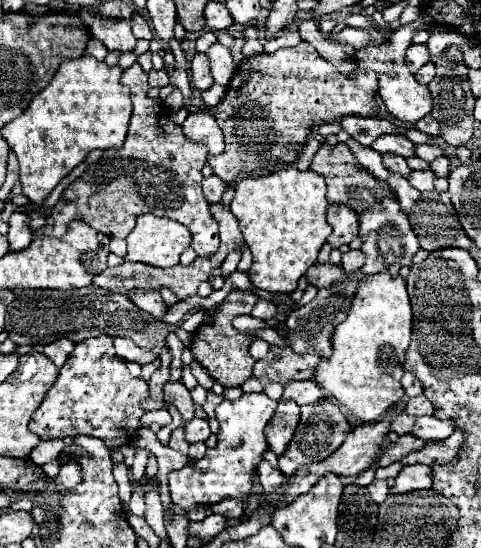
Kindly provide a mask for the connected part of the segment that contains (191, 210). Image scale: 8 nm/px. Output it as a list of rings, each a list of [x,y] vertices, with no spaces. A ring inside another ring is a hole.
[[[138,62],[122,72],[120,82],[130,86],[134,102],[130,130],[124,146],[106,152],[108,164],[102,164],[102,158],[88,164],[86,172],[62,192],[60,202],[46,218],[46,226],[36,230],[34,238],[58,238],[66,232],[72,220],[82,220],[106,236],[126,238],[132,232],[140,214],[154,214],[184,224],[192,234],[190,246],[196,250],[198,256],[214,254],[220,246],[218,226],[210,212],[210,204],[200,190],[200,170],[206,164],[208,148],[200,142],[192,142],[190,138],[186,138],[182,126],[174,124],[166,116],[164,104],[160,100],[148,98],[148,74]]]

